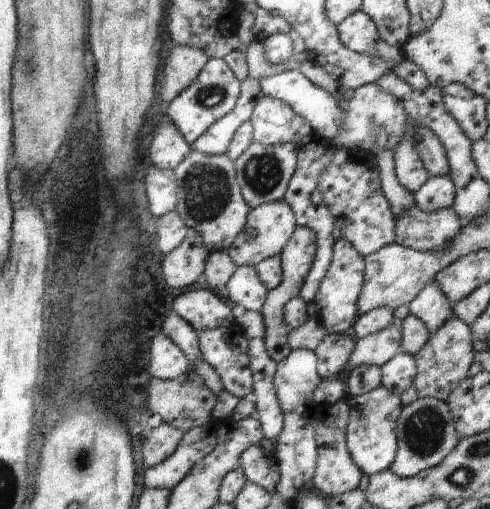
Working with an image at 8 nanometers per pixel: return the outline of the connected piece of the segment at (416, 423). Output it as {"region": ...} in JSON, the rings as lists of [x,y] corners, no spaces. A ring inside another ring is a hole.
{"region":[[[432,397],[417,398],[413,403],[403,405],[403,411],[397,419],[396,435],[398,446],[395,461],[389,469],[402,478],[413,477],[427,468],[439,465],[461,439],[453,427],[447,402]]]}

